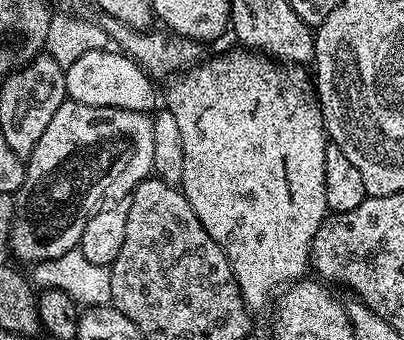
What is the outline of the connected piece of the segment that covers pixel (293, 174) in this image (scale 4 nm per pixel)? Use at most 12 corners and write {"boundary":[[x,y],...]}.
{"boundary":[[258,51],[168,87],[182,181],[249,312],[329,214],[320,101]]}

